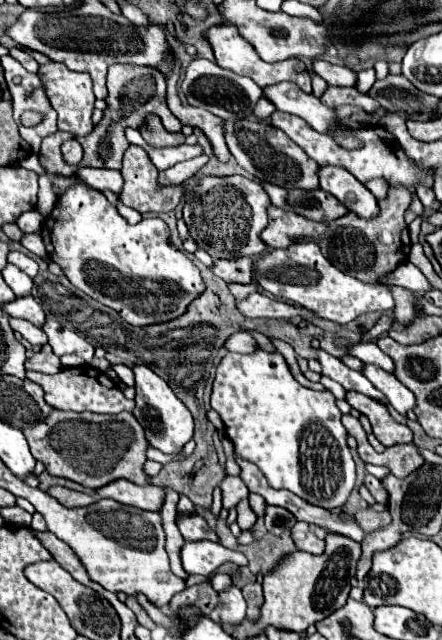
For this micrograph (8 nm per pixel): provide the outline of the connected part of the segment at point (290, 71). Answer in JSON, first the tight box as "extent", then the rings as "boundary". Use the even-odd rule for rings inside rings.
{"extent":[205,23,311,93],"boundary":[[[219,23],[211,29],[205,31],[205,39],[209,41],[213,53],[215,53],[215,59],[217,59],[217,65],[223,67],[223,69],[231,69],[239,75],[245,75],[245,77],[251,77],[261,89],[265,87],[271,87],[271,85],[277,85],[277,83],[283,83],[283,81],[291,81],[291,83],[297,83],[305,93],[311,93],[311,77],[309,77],[309,71],[305,67],[303,61],[299,59],[285,59],[285,61],[277,61],[277,63],[265,63],[257,51],[251,47],[251,43],[247,43],[247,39],[243,39],[237,31],[237,27],[233,23]]]}

